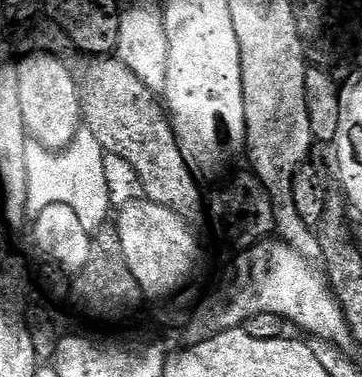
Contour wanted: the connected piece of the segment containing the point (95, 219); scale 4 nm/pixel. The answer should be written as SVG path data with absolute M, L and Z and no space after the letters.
M87 130L77 131L70 143L56 150L40 150L31 157L30 164L41 176L41 180L29 179L28 212L35 214L46 210L46 206L65 204L78 214L82 226L91 234L105 225L108 211L113 211L110 189L106 186L106 153L98 138Z

